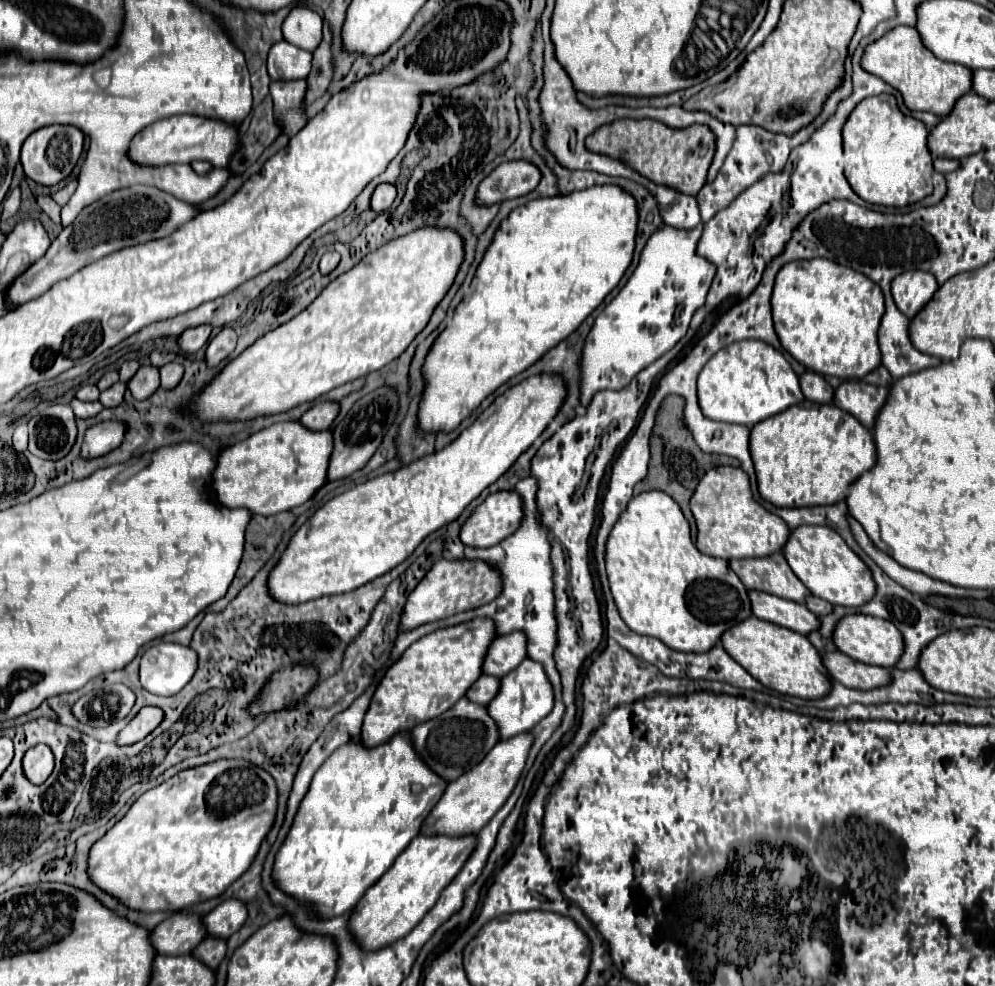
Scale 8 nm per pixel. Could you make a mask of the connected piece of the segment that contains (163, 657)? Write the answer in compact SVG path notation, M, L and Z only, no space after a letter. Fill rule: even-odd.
M155 644L141 656L139 682L155 696L175 696L197 670L197 654L181 644Z

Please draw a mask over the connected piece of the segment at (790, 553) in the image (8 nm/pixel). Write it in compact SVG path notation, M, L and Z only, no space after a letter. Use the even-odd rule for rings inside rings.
M799 526L791 530L783 556L795 576L809 588L811 594L835 606L861 606L875 594L875 582L865 562L845 544L845 540L827 526Z

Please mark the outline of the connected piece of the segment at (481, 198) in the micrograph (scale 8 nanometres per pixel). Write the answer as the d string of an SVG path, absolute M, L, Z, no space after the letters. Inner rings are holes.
M511 160L499 164L489 176L485 176L475 194L477 206L491 206L503 200L529 194L541 180L539 170L525 160Z

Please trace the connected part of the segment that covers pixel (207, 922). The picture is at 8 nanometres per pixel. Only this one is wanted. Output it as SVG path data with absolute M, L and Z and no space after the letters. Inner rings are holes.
M225 900L203 916L203 926L207 926L207 936L229 938L243 926L245 918L247 910L239 900Z

